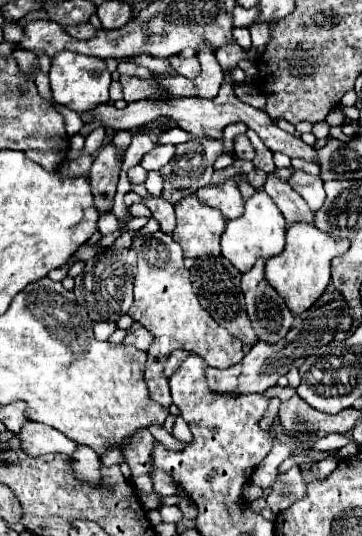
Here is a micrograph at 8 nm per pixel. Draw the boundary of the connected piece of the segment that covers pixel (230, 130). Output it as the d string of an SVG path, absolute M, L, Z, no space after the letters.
M242 122L229 124L225 127L223 141L226 151L231 152L232 155L234 154L234 138L238 134L245 133L247 129L247 126Z

